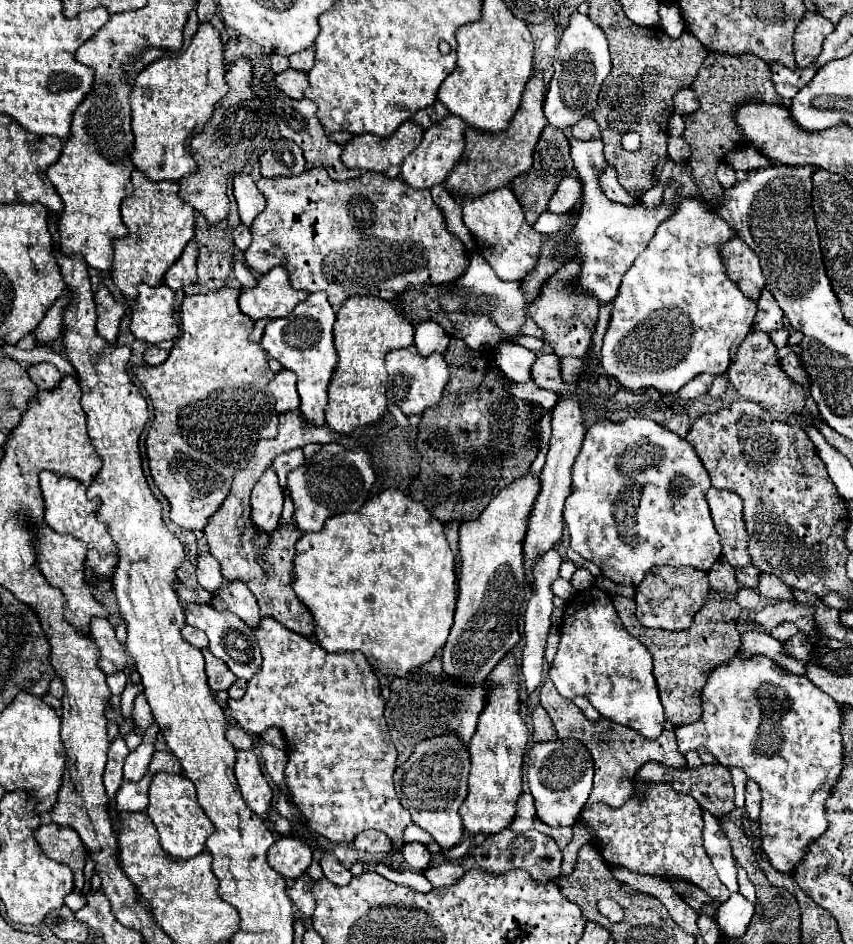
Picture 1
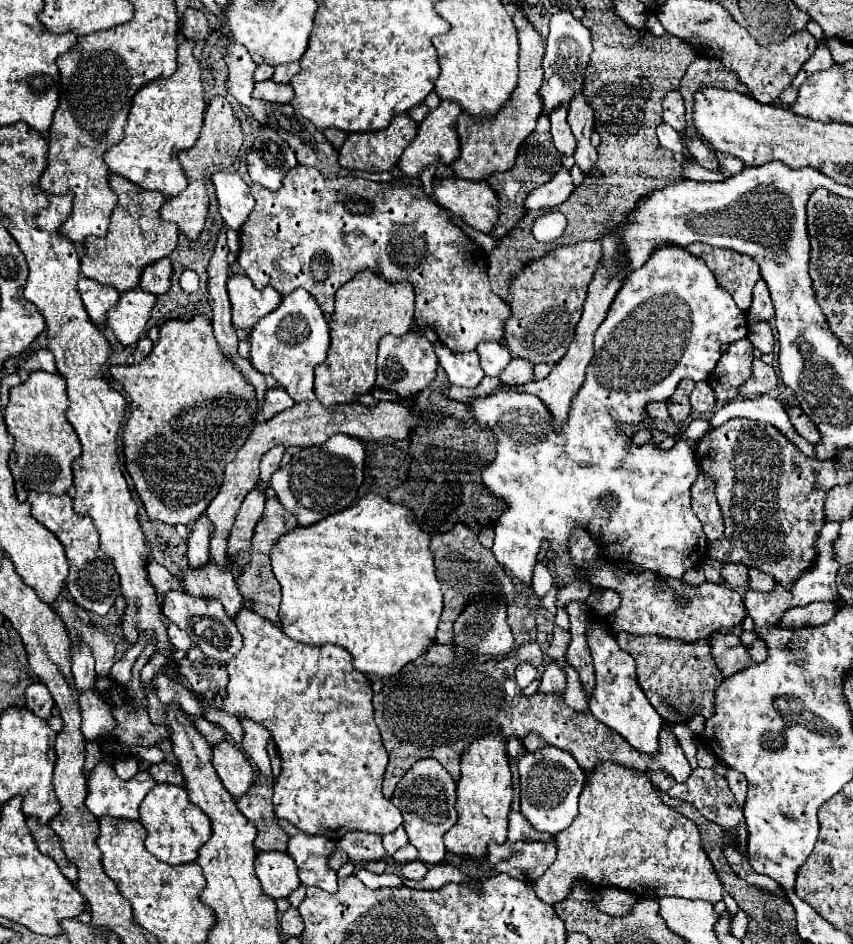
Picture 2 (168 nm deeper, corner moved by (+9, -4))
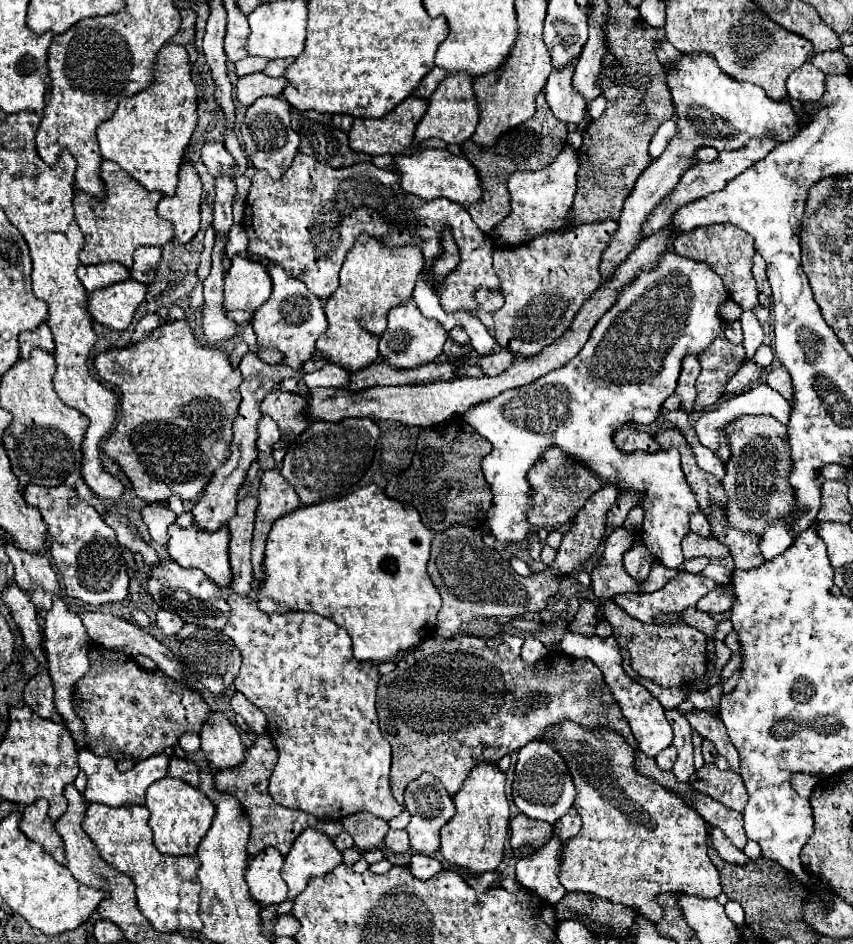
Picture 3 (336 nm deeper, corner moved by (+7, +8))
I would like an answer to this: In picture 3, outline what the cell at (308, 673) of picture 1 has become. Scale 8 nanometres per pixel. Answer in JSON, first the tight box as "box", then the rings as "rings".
{"box":[223,594,405,820],"rings":[[[229,594],[227,602],[231,606],[231,616],[223,632],[243,654],[243,666],[235,678],[235,690],[265,712],[267,734],[279,752],[269,782],[269,794],[273,800],[287,808],[333,820],[343,820],[357,812],[371,812],[383,820],[401,814],[405,808],[395,802],[389,788],[391,746],[377,726],[377,664],[357,662],[351,650],[351,638],[333,620],[311,612],[265,614],[257,608],[253,596]]]}

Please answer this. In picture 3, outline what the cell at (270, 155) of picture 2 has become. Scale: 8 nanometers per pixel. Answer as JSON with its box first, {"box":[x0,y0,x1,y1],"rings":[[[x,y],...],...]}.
{"box":[241,98,299,180],"rings":[[[259,98],[255,100],[247,112],[245,118],[241,122],[241,136],[243,136],[243,144],[245,144],[245,152],[249,162],[257,168],[257,170],[265,170],[269,172],[269,176],[273,180],[279,180],[287,168],[291,166],[297,148],[299,148],[299,136],[295,134],[295,130],[291,128],[291,106],[283,100],[283,98]]]}

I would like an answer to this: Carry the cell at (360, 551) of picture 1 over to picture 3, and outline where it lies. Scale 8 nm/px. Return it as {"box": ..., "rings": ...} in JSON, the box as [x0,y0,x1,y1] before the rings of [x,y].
{"box":[257,484,441,662],"rings":[[[375,484],[359,488],[339,500],[301,506],[273,522],[267,536],[257,606],[267,614],[301,610],[331,618],[351,636],[353,652],[359,662],[391,660],[397,652],[417,646],[435,630],[441,596],[425,570],[431,540],[433,532],[423,526],[419,512],[409,504],[387,498]]]}

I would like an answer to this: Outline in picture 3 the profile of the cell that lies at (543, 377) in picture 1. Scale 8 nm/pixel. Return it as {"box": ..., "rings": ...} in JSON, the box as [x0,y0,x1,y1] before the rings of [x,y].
{"box":[477,348,515,376],"rings":[[[503,348],[499,352],[491,352],[487,356],[479,356],[477,364],[479,364],[479,368],[483,370],[485,376],[497,376],[497,374],[505,372],[511,366],[513,360],[515,360],[515,356],[509,350]]]}

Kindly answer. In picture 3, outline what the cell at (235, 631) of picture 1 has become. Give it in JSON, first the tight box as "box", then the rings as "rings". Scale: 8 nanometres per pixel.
{"box":[145,560,229,630],"rings":[[[163,560],[157,566],[151,568],[151,576],[145,584],[149,596],[155,604],[163,610],[171,610],[177,616],[181,616],[185,622],[193,622],[199,626],[207,626],[213,630],[223,630],[229,618],[229,604],[225,602],[225,596],[221,588],[209,580],[203,572],[197,568],[183,568],[175,560]]]}

